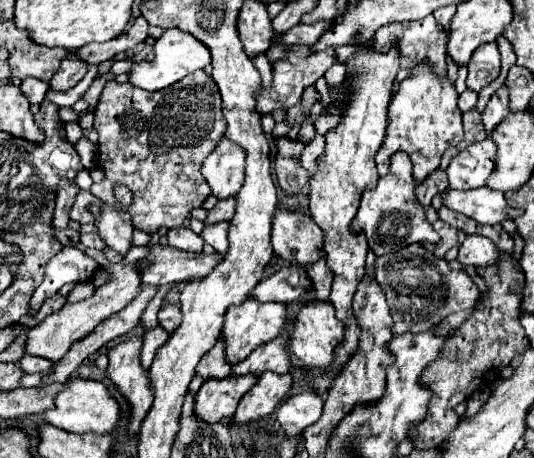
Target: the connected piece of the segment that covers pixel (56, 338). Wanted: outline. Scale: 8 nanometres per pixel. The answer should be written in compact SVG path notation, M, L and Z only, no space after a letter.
M122 260L118 264L108 264L108 274L112 280L108 284L104 284L102 288L98 288L88 300L82 300L76 304L68 302L60 312L50 314L38 326L34 326L32 332L28 332L28 336L26 336L24 354L44 356L50 362L58 362L68 352L68 348L72 346L74 340L88 336L102 320L106 320L110 314L128 306L132 302L132 298L136 296L136 292L140 292L140 274L138 274L136 266Z

